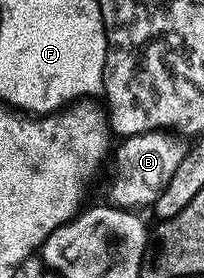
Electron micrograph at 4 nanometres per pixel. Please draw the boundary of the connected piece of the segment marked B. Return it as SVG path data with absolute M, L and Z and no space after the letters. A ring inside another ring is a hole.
M159 130L122 138L119 146L117 143L113 147L109 159L110 183L106 186L105 201L121 210L135 212L141 211L141 206L153 207L168 180L172 180L172 172L176 172L176 168L180 168L180 160L184 160L188 148L182 142L183 139L176 134Z

